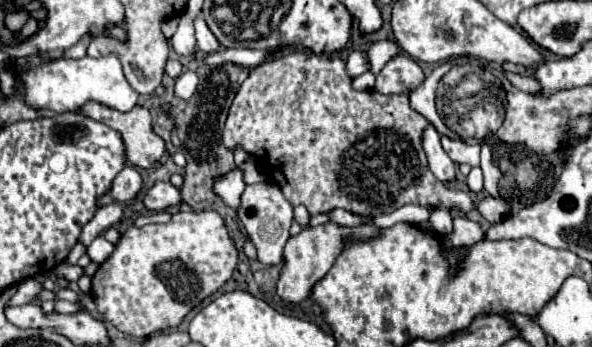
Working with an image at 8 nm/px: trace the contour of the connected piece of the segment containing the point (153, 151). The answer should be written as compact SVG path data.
M88 102L80 108L80 112L84 116L90 116L114 130L118 130L122 134L122 140L124 140L124 146L126 146L126 158L132 166L138 166L138 168L152 168L160 158L162 154L166 152L166 144L164 140L152 130L152 116L148 112L148 108L144 106L134 106L130 112L118 112L114 108L108 108L108 106L102 106L98 102Z

